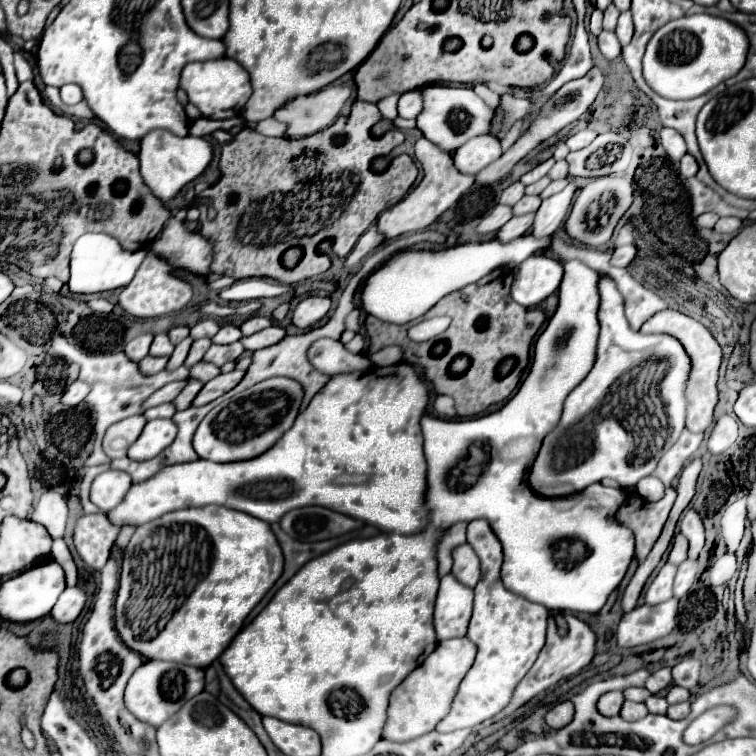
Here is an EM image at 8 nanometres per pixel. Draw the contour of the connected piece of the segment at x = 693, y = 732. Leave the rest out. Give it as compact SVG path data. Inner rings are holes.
M714 708L710 712L704 712L686 728L684 742L702 744L702 742L710 740L722 728L722 724L726 724L726 720L730 720L730 716L734 716L734 712L730 712L730 708Z

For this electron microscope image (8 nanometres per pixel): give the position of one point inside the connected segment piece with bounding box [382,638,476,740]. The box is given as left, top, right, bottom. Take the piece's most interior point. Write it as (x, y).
(425, 696)

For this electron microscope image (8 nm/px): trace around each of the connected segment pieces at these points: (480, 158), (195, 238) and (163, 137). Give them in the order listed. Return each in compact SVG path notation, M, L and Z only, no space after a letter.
M492 134L476 136L454 152L454 166L462 174L478 174L482 168L486 168L500 156L502 148L498 138L494 138Z
M174 216L166 220L158 240L152 242L152 252L156 252L156 256L166 260L170 266L182 268L196 276L208 278L212 272L212 242L200 232L190 232L184 222L174 220Z
M154 130L140 142L140 174L144 184L162 202L170 202L188 182L196 180L212 160L212 144L204 138L178 138L166 130Z

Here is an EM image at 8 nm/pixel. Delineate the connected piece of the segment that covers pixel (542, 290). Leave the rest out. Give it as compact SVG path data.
M534 254L518 266L512 282L512 298L522 306L536 306L558 290L562 276L564 268L558 260Z

